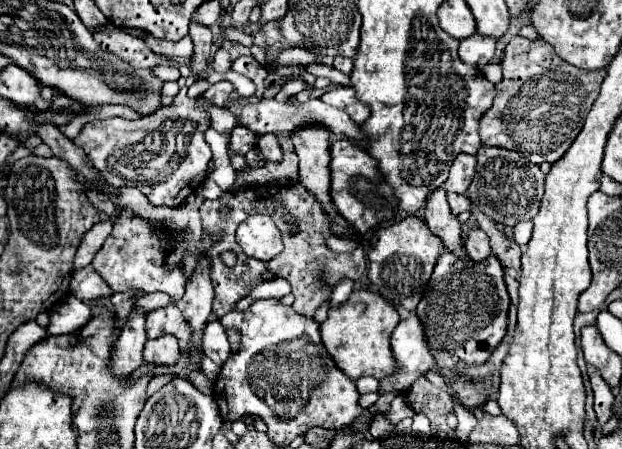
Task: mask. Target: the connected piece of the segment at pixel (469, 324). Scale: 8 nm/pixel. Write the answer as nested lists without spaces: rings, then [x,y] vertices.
[[[445,252],[435,264],[429,286],[417,306],[417,316],[433,350],[451,352],[467,366],[481,366],[507,334],[509,302],[503,266],[495,254],[487,256],[485,270],[477,270],[477,262],[467,258],[455,258],[455,264],[451,264],[451,254]]]

